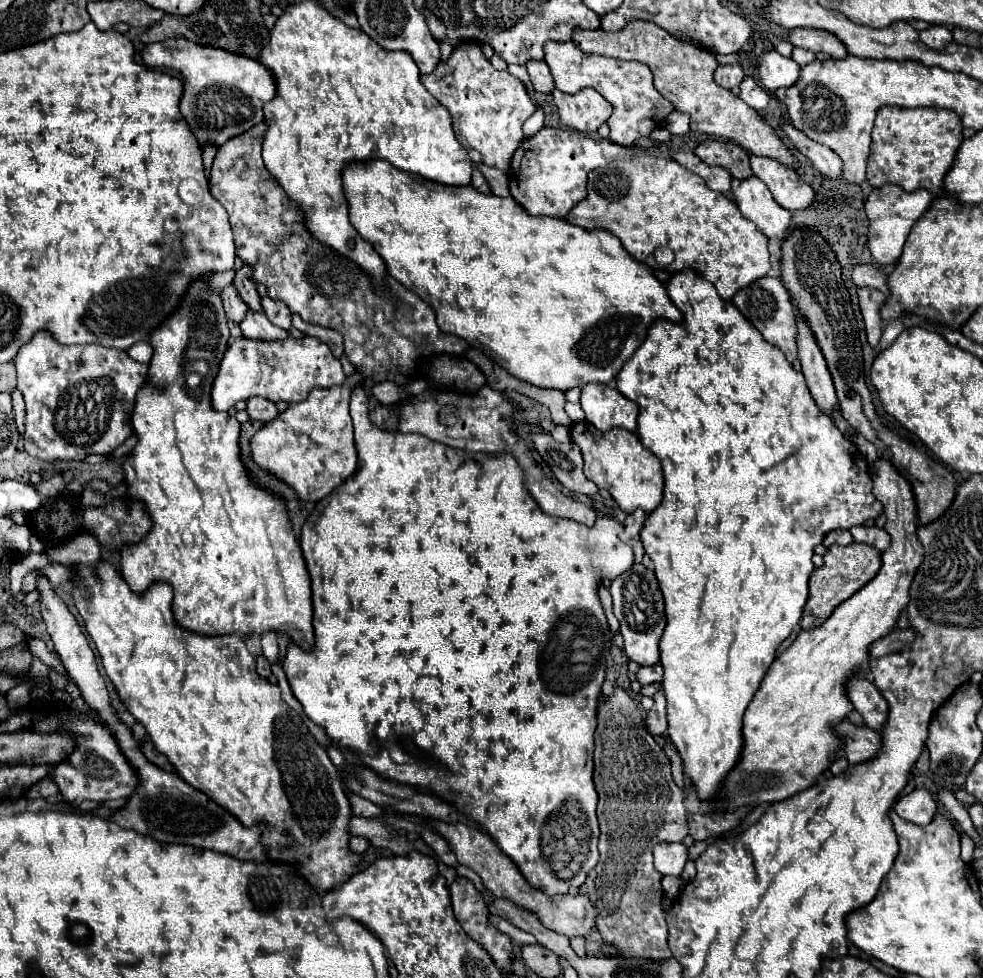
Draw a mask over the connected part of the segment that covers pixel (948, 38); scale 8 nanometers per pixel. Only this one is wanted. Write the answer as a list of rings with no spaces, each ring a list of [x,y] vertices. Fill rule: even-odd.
[[[932,25],[924,31],[920,31],[920,41],[924,45],[928,45],[930,49],[944,49],[946,45],[952,43],[952,33],[950,33],[950,29],[946,29],[942,25]]]

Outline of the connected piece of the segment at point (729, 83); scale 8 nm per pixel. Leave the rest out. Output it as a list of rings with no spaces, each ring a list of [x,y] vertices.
[[[718,65],[714,73],[714,81],[724,89],[734,89],[744,79],[744,71],[740,65]]]

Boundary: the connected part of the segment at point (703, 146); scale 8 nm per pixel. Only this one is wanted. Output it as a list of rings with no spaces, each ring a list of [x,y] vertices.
[[[704,141],[696,147],[696,155],[706,161],[706,165],[728,169],[736,179],[748,179],[754,175],[750,155],[732,141]]]

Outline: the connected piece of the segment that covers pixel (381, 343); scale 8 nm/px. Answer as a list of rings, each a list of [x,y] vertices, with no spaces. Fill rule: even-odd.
[[[262,121],[260,125],[248,129],[248,133],[242,133],[238,137],[232,137],[224,145],[218,147],[212,171],[210,171],[210,193],[214,199],[218,199],[224,209],[230,215],[230,225],[234,231],[234,243],[236,243],[236,255],[242,259],[244,265],[252,267],[252,279],[256,283],[262,283],[268,289],[268,295],[272,299],[280,299],[288,305],[292,313],[298,313],[304,323],[322,325],[328,329],[338,331],[344,337],[344,353],[348,361],[362,373],[364,379],[372,379],[374,383],[380,381],[394,381],[394,383],[408,383],[412,377],[418,379],[418,359],[432,357],[438,353],[448,355],[464,355],[468,349],[468,343],[456,335],[442,333],[434,321],[434,313],[428,303],[424,303],[414,293],[406,291],[396,279],[388,277],[388,287],[398,295],[402,303],[388,303],[382,301],[372,293],[368,277],[352,265],[346,257],[340,257],[332,249],[312,241],[308,231],[302,225],[302,213],[296,209],[294,201],[288,201],[284,189],[280,189],[278,181],[268,175],[264,163],[262,163],[262,139],[268,125]]]

